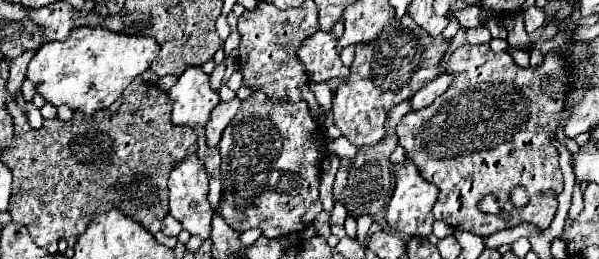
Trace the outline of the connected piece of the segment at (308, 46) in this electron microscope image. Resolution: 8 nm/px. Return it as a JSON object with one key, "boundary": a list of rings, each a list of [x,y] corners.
{"boundary":[[[339,20],[331,32],[315,32],[305,38],[297,48],[299,60],[305,64],[307,76],[315,82],[325,82],[329,78],[347,78],[349,68],[341,62],[337,52],[337,40],[343,30],[343,20]]]}

